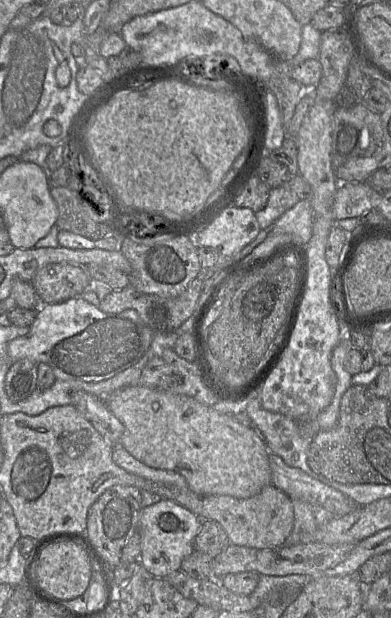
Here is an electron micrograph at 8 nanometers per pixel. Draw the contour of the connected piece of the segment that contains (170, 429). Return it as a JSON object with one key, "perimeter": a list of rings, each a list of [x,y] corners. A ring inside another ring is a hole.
{"perimeter":[[[130,385],[104,401],[124,425],[120,446],[145,465],[181,474],[198,495],[247,499],[271,484],[270,451],[254,426],[246,426],[193,398]]]}

